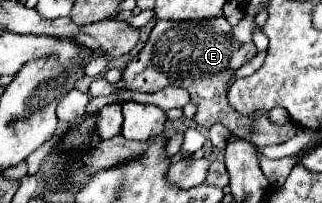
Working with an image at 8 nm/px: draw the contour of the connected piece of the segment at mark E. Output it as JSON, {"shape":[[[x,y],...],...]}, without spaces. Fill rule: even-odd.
{"shape":[[[223,16],[187,22],[157,20],[143,50],[133,60],[129,60],[127,68],[123,70],[123,78],[117,88],[125,88],[131,92],[159,92],[165,86],[181,86],[191,94],[191,102],[197,106],[193,120],[199,126],[211,128],[213,124],[223,124],[231,132],[231,136],[247,136],[257,148],[281,144],[295,136],[295,128],[291,124],[275,126],[269,122],[267,116],[255,122],[243,116],[239,118],[225,98],[225,88],[227,82],[233,78],[233,72],[249,62],[255,52],[255,44],[241,46],[233,40],[231,26],[225,22]]]}

